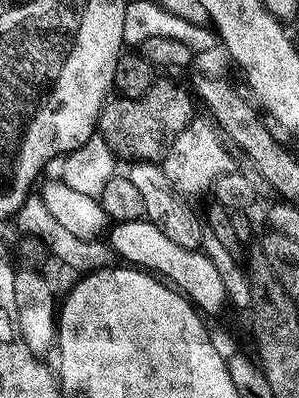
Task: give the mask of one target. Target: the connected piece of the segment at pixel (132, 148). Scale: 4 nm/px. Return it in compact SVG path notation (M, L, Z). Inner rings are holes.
M157 79L140 97L116 96L108 100L99 112L97 126L98 136L109 143L116 158L127 160L127 163L137 161L162 162L167 156L169 147L173 147L173 139L185 131L187 124L196 116L197 110L191 102L191 97L175 81Z

